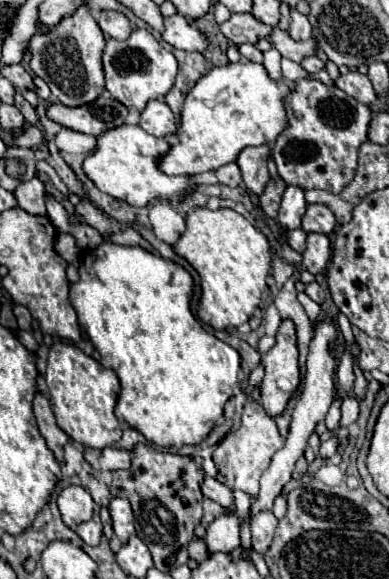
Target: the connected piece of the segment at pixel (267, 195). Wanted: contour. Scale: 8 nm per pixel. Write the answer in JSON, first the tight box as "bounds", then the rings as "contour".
{"bounds":[259,178,285,218],"contour":[[[277,178],[277,182],[269,182],[265,192],[259,196],[259,202],[261,202],[261,208],[267,216],[275,218],[277,216],[277,210],[279,210],[279,204],[281,204],[281,192],[285,190],[285,182],[281,178]]]}

